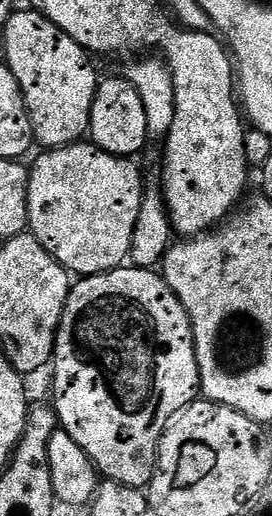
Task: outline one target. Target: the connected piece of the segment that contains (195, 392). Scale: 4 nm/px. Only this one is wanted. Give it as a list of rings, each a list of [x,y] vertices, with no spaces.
[[[123,265],[99,275],[87,275],[79,278],[71,286],[70,296],[66,298],[66,308],[58,326],[58,336],[54,342],[52,367],[58,370],[54,375],[52,406],[54,412],[58,414],[61,430],[67,431],[72,437],[72,441],[76,441],[76,445],[80,445],[80,449],[84,449],[84,453],[88,453],[90,460],[93,461],[95,467],[106,479],[115,479],[118,483],[123,483],[129,487],[149,488],[150,480],[154,478],[154,468],[158,457],[158,442],[162,434],[166,432],[166,426],[170,424],[170,420],[174,416],[181,415],[200,395],[198,362],[196,361],[194,334],[192,333],[190,318],[182,302],[172,293],[172,289],[166,283],[166,280],[157,270],[133,265]]]

